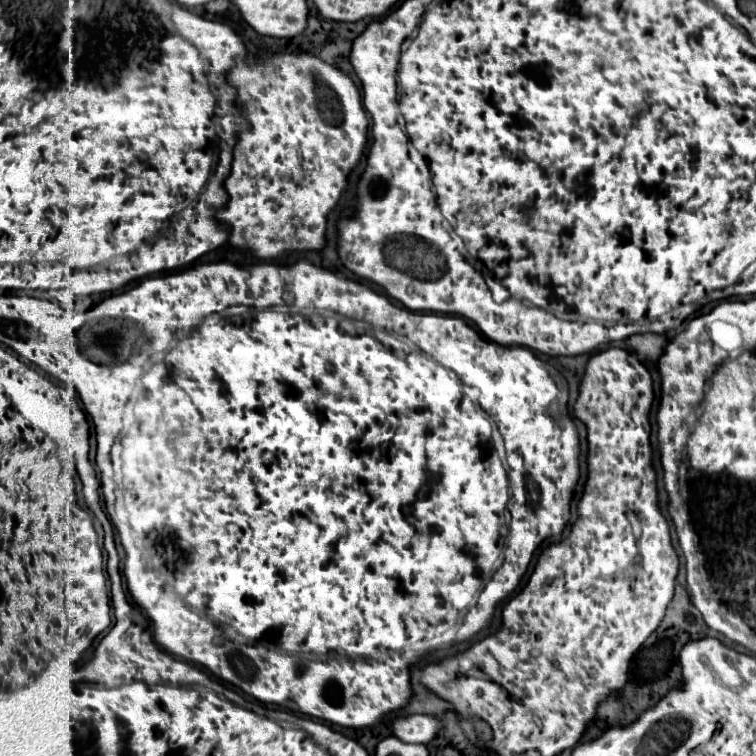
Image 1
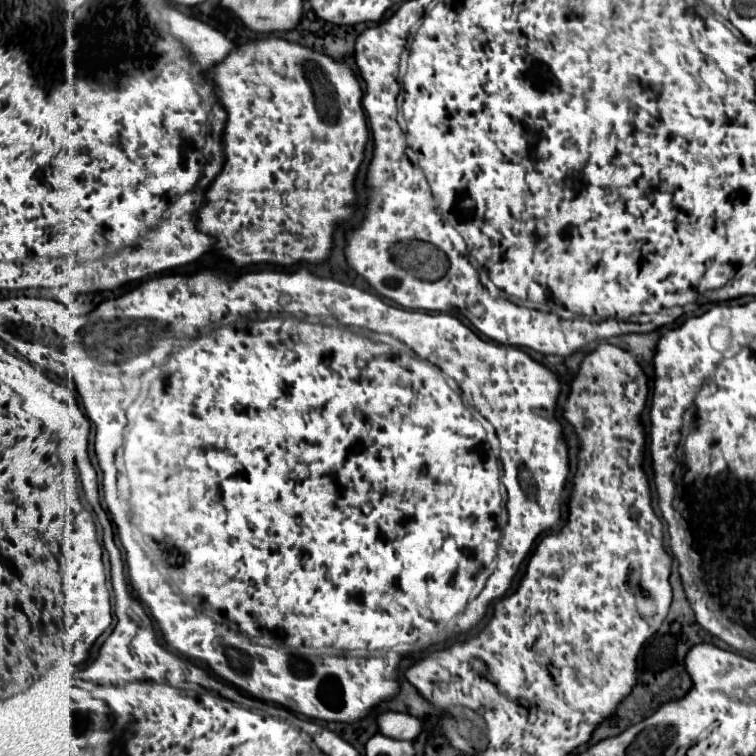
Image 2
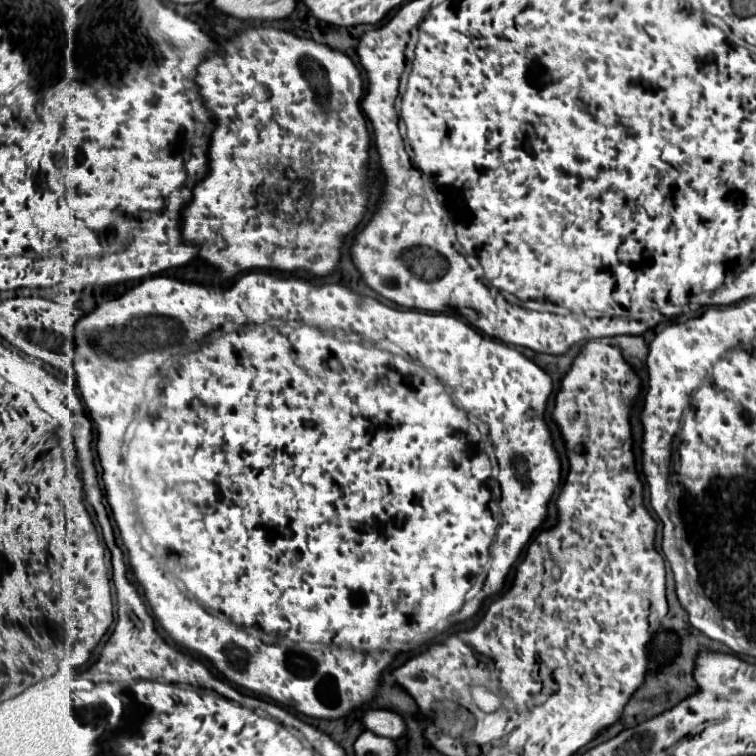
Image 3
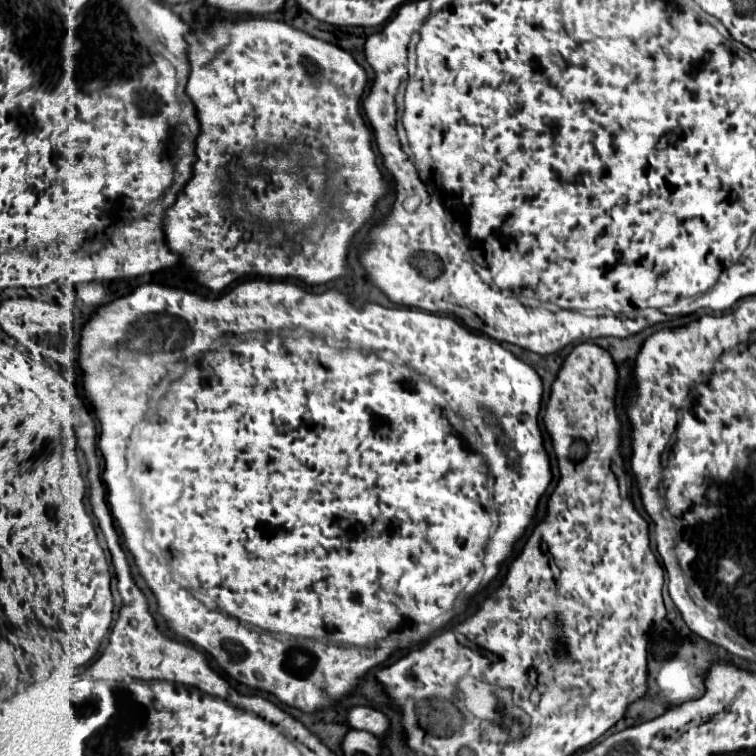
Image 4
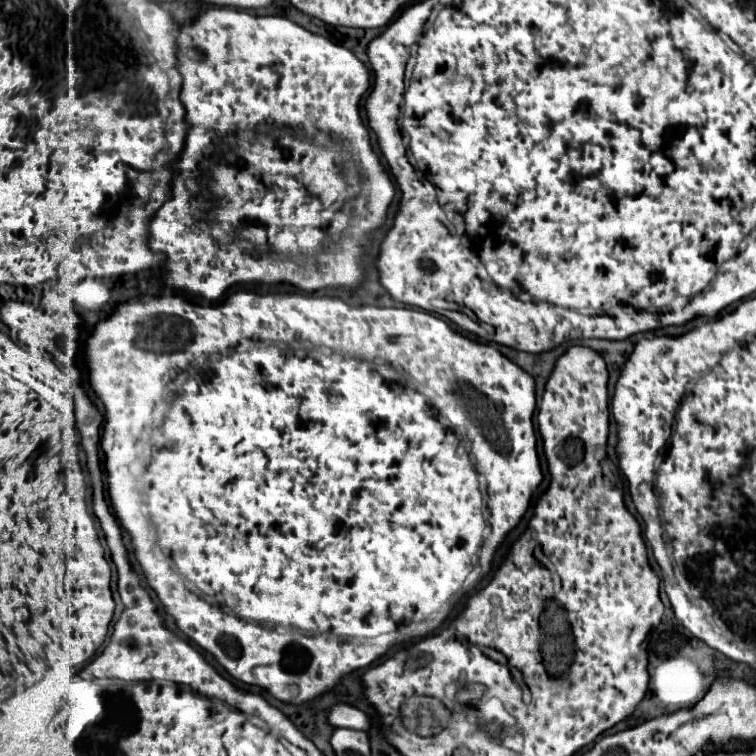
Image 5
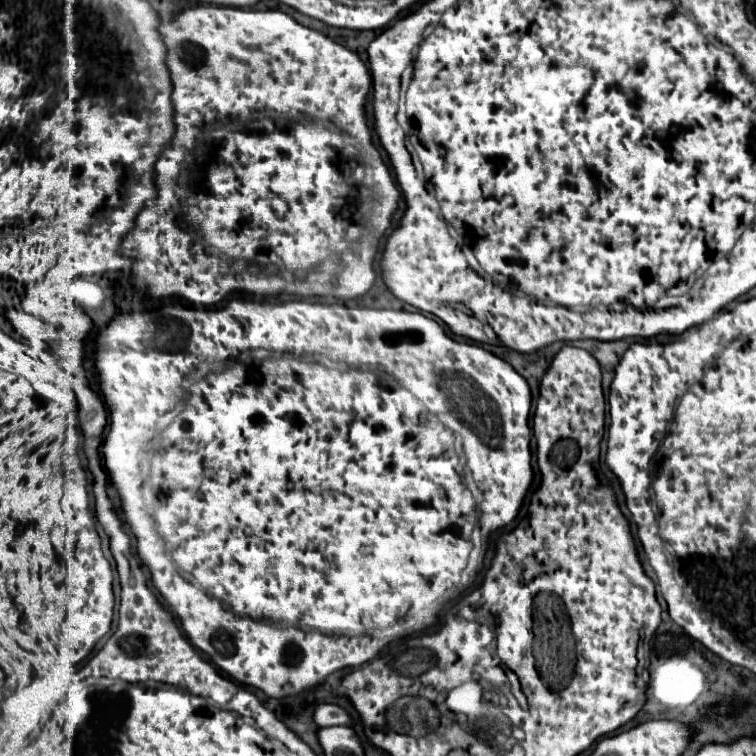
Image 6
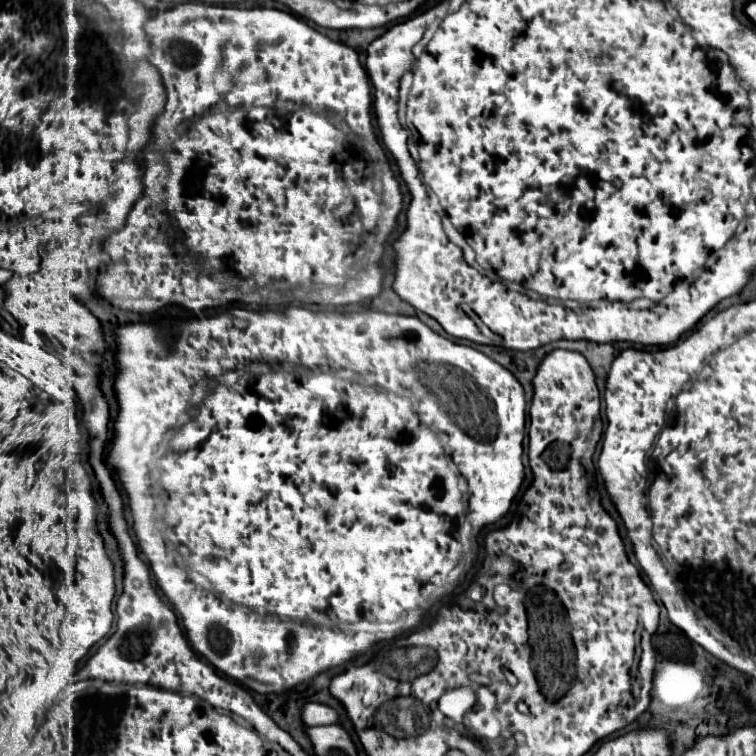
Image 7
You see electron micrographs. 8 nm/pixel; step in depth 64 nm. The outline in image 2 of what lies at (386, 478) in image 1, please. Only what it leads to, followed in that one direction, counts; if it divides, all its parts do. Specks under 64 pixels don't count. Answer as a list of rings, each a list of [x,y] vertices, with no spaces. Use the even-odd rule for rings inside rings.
[[[298,268],[296,272],[256,270],[256,272],[236,274],[236,276],[213,270],[201,270],[193,275],[174,273],[171,273],[171,276],[170,274],[157,275],[156,278],[142,282],[138,288],[122,294],[116,300],[102,302],[94,312],[88,314],[88,320],[100,320],[100,322],[112,322],[122,318],[156,320],[156,322],[164,322],[162,336],[168,330],[180,330],[182,334],[178,334],[178,338],[180,336],[192,338],[200,328],[204,328],[210,322],[218,322],[226,314],[250,316],[258,310],[270,310],[268,314],[302,312],[312,318],[332,316],[336,318],[336,322],[344,326],[332,326],[332,322],[310,324],[294,316],[260,318],[260,320],[256,318],[242,328],[228,324],[190,340],[180,352],[170,356],[168,362],[162,366],[162,376],[152,382],[150,392],[138,412],[138,418],[130,434],[122,442],[124,468],[130,480],[126,500],[120,494],[120,486],[118,486],[120,472],[114,466],[114,456],[116,456],[116,450],[120,448],[120,436],[124,430],[124,412],[138,396],[138,392],[136,388],[124,388],[122,384],[124,384],[124,378],[128,376],[134,378],[134,382],[138,382],[140,372],[146,372],[154,364],[154,360],[150,362],[150,358],[144,358],[144,368],[136,364],[136,358],[128,358],[126,362],[116,362],[116,364],[98,362],[86,352],[79,334],[79,339],[76,338],[75,341],[74,338],[64,340],[62,362],[66,368],[66,374],[60,377],[68,377],[76,382],[76,390],[82,398],[86,416],[96,426],[96,458],[104,474],[102,476],[104,500],[110,508],[114,524],[118,526],[118,536],[126,548],[128,576],[136,596],[140,598],[142,604],[146,604],[152,618],[158,622],[158,628],[164,640],[180,654],[206,662],[216,676],[252,694],[258,700],[280,704],[296,714],[304,714],[316,720],[356,722],[368,716],[374,706],[386,700],[392,700],[398,694],[396,674],[398,674],[398,662],[402,660],[402,656],[414,650],[426,650],[436,642],[454,638],[460,635],[460,632],[468,632],[470,628],[474,628],[478,620],[482,620],[482,616],[486,614],[488,604],[506,594],[520,564],[530,556],[534,540],[560,520],[562,492],[570,478],[568,448],[562,436],[562,424],[554,416],[556,398],[560,394],[560,382],[554,372],[534,362],[526,352],[514,346],[482,340],[474,330],[464,326],[458,318],[450,314],[426,314],[426,312],[404,310],[404,308],[398,310],[386,304],[376,294],[364,292],[356,286],[342,284],[338,280],[318,278],[310,274],[306,268]],[[346,326],[363,328],[368,335],[373,334],[370,337],[372,340],[364,334],[350,332]]]

